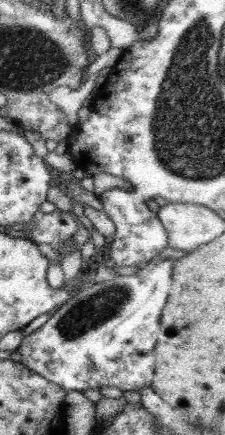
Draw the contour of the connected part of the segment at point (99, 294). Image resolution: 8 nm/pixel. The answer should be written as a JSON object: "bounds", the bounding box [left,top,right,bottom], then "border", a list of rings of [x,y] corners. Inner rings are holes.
{"bounds":[17,259,176,393],"border":[[[152,259],[152,261],[146,263],[142,267],[139,267],[136,274],[126,276],[114,274],[114,278],[112,275],[110,280],[107,280],[106,282],[88,283],[86,287],[84,286],[84,289],[78,290],[78,292],[76,292],[71,299],[67,300],[57,310],[55,310],[55,314],[52,314],[52,317],[49,318],[39,329],[36,329],[36,331],[34,331],[31,335],[23,336],[22,344],[17,349],[17,351],[23,356],[20,363],[29,367],[30,371],[38,373],[38,375],[41,375],[44,379],[48,379],[52,383],[56,383],[56,385],[59,385],[67,392],[80,391],[83,393],[84,389],[99,390],[100,387],[118,387],[118,389],[121,389],[123,392],[140,392],[142,387],[150,387],[150,381],[154,379],[154,365],[156,360],[154,349],[160,330],[160,321],[162,317],[161,313],[165,308],[167,297],[171,291],[174,262],[176,262],[176,259],[166,259],[166,261],[158,261],[158,259],[154,261]]]}

